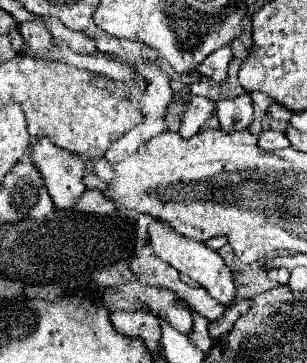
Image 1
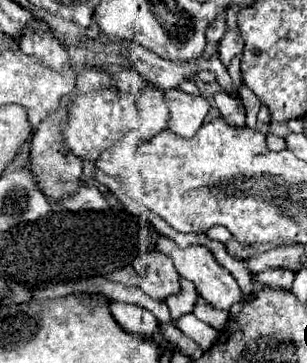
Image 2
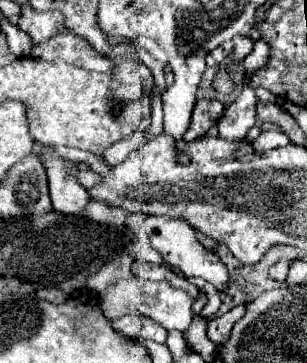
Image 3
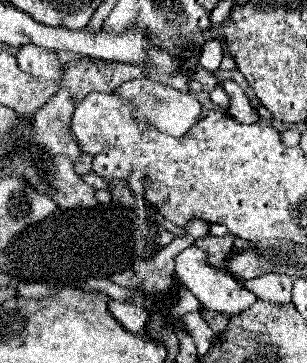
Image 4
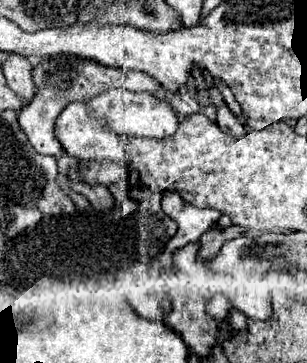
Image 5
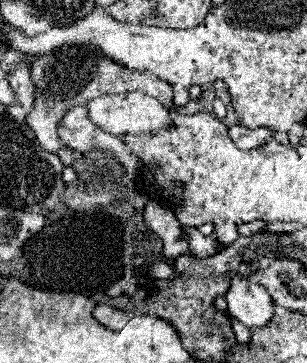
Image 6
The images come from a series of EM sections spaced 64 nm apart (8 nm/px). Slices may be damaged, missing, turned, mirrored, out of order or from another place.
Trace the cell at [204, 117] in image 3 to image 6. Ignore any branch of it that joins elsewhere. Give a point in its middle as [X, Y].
[133, 113]

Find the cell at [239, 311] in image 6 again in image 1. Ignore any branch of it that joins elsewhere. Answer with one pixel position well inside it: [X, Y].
[205, 266]

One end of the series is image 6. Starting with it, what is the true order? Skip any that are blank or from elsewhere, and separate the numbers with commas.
6, 5, 4, 2, 1, 3

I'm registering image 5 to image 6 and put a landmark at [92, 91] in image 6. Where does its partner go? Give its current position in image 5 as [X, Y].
[86, 89]

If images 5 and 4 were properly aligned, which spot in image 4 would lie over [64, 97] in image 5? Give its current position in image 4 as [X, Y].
[81, 90]

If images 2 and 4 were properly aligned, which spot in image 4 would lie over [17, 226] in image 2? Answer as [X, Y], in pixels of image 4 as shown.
[24, 225]

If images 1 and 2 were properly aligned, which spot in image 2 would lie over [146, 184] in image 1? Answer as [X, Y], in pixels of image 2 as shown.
[149, 185]

